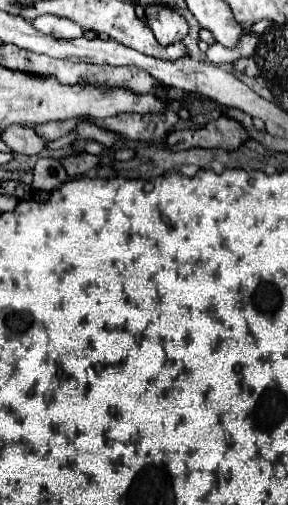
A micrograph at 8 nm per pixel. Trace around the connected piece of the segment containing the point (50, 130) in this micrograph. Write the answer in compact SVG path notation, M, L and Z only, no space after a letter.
M83 118L63 120L63 122L49 122L49 124L37 124L37 126L35 126L35 132L37 132L43 140L57 140L57 138L73 132L81 120L83 120Z

